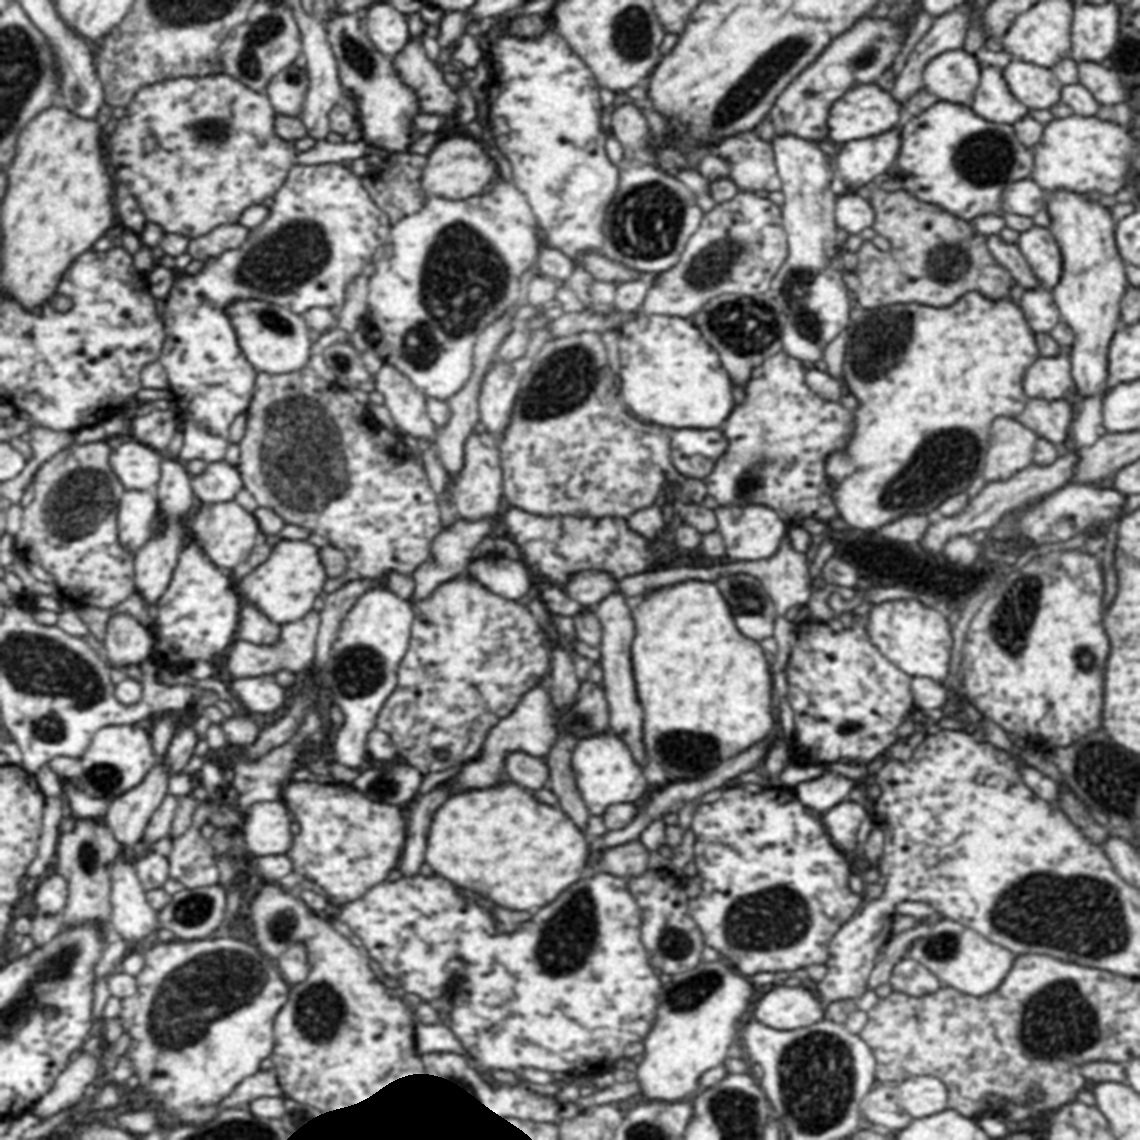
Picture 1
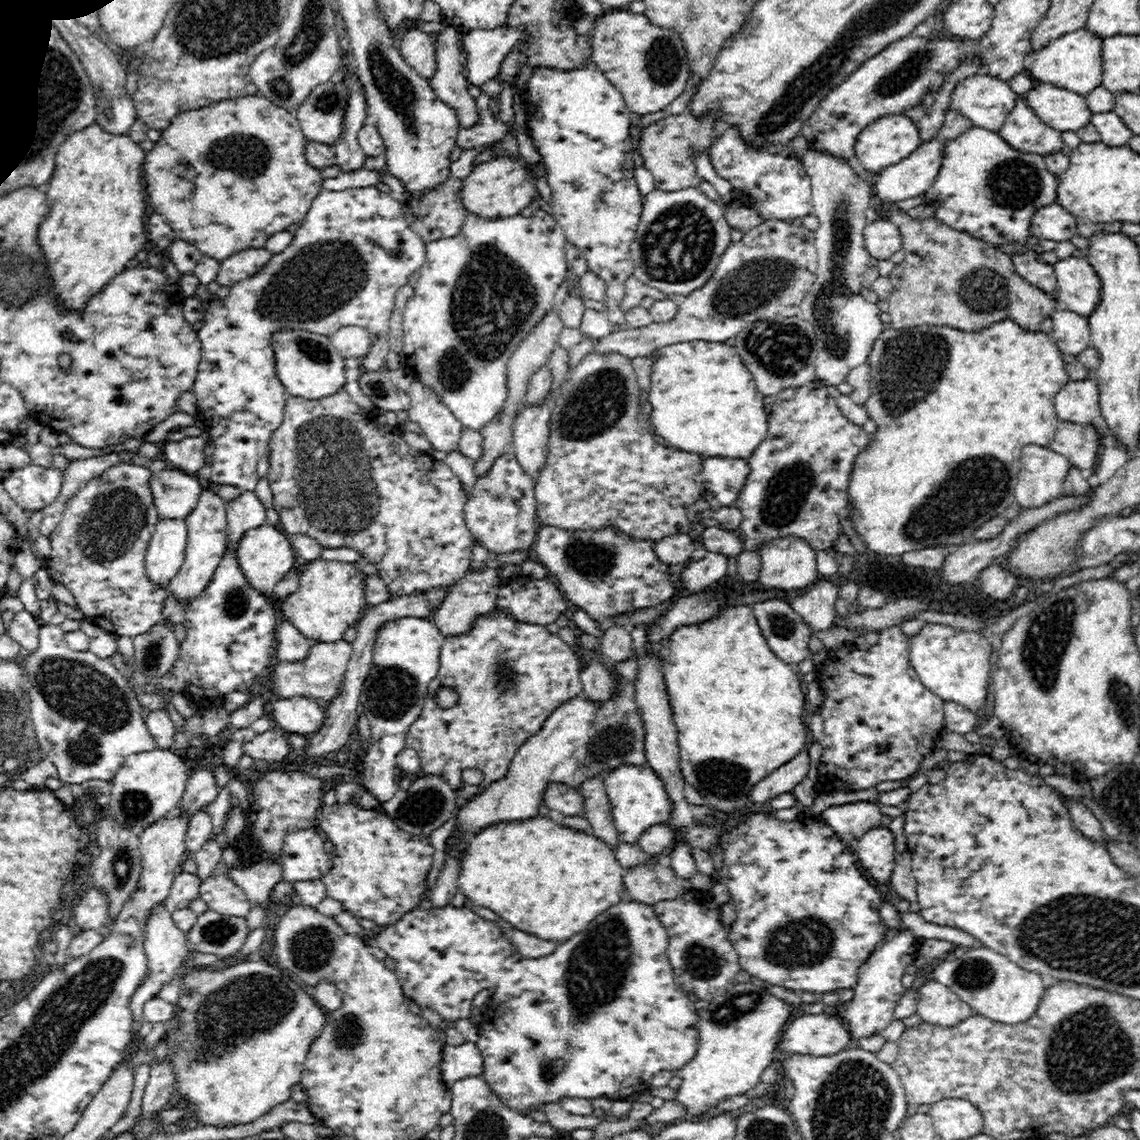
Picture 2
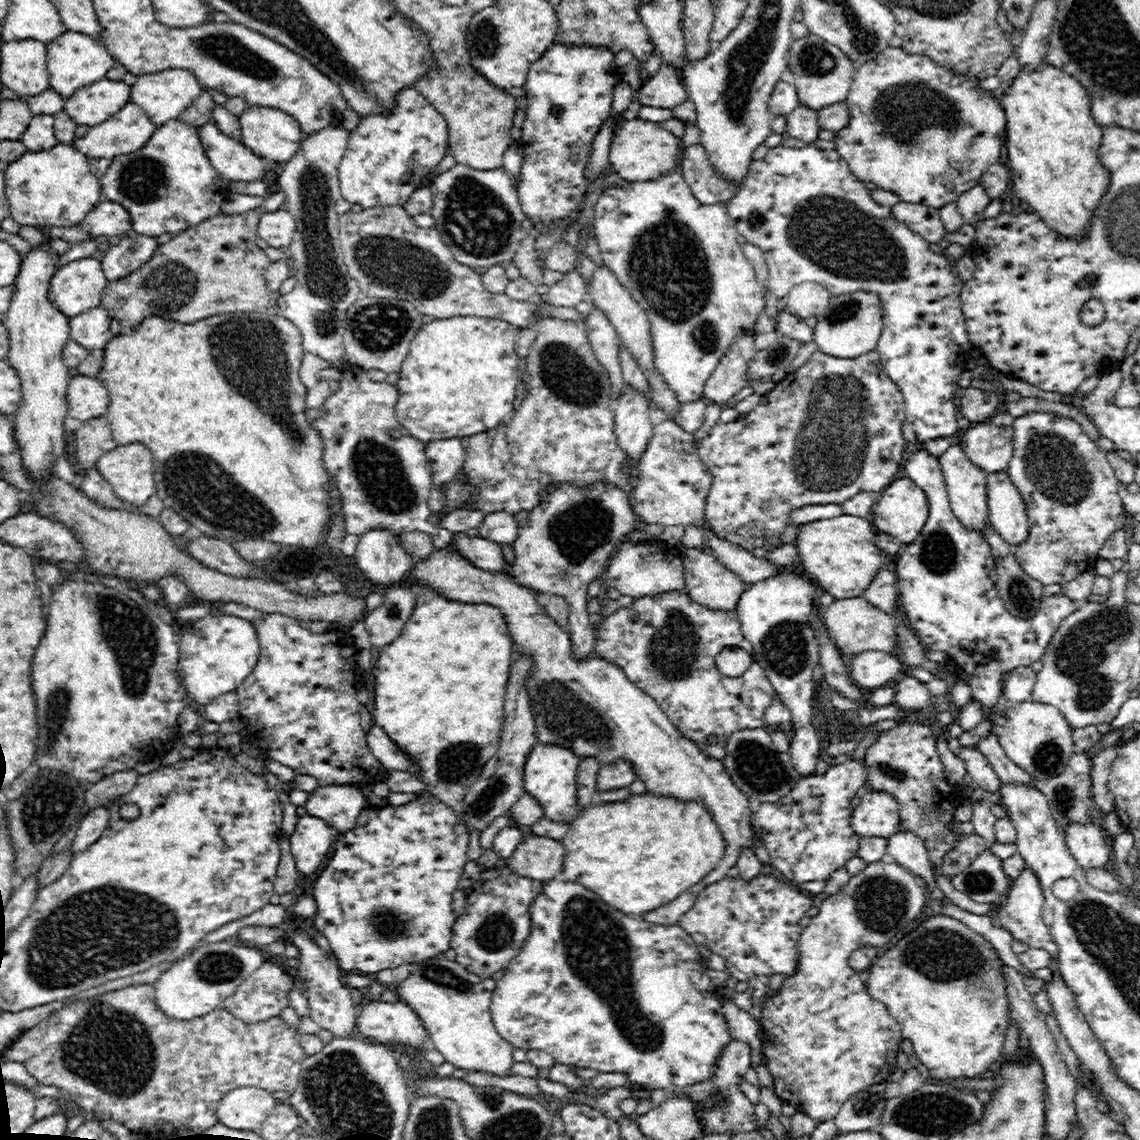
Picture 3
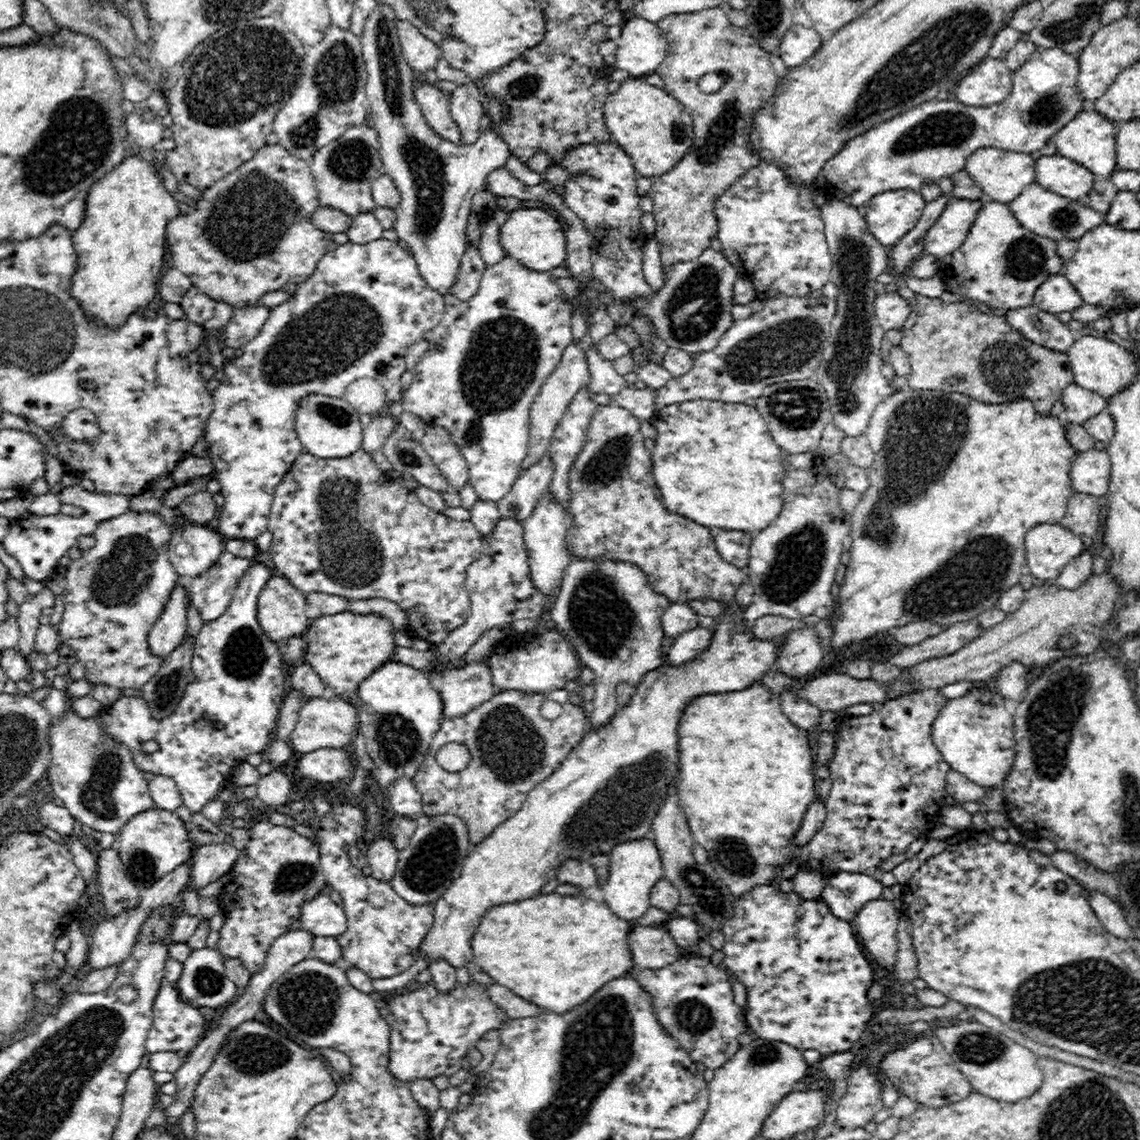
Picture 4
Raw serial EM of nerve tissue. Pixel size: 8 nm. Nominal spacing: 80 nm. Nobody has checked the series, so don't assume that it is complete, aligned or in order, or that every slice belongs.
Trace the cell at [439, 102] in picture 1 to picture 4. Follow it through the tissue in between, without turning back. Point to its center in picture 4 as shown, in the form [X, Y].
[467, 105]

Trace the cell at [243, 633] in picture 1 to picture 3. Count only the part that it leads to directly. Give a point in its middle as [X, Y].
[882, 593]

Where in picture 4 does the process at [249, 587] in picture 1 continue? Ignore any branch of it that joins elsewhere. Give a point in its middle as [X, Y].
[344, 649]

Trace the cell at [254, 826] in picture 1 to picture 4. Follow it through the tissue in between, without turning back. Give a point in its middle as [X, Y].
[321, 917]

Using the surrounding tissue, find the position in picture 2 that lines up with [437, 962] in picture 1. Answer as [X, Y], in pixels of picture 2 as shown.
[469, 986]

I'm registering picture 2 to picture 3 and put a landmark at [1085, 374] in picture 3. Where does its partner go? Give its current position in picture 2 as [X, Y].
[78, 428]

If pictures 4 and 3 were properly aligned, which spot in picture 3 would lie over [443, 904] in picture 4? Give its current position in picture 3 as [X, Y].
[747, 808]

